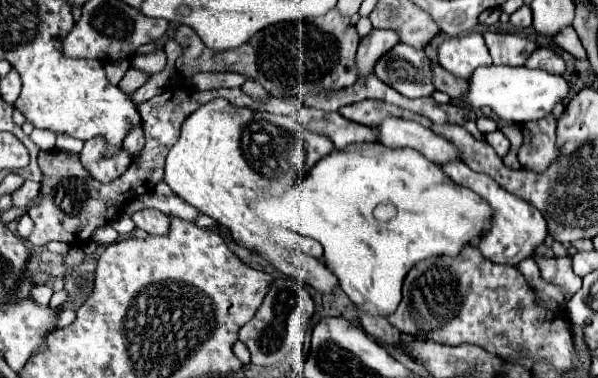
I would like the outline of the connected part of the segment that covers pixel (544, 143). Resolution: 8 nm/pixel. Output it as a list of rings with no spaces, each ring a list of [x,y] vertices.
[[[546,115],[540,121],[530,121],[522,125],[524,143],[520,147],[518,159],[522,167],[544,171],[558,157],[556,149],[556,123],[552,115]]]

